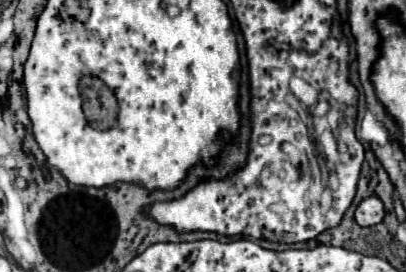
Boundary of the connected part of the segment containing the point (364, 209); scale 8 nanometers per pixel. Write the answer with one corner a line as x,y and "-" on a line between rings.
379,197
363,199
355,209
355,221
361,227
371,227
371,225
381,223
383,215
385,215
385,209
383,209
383,203

